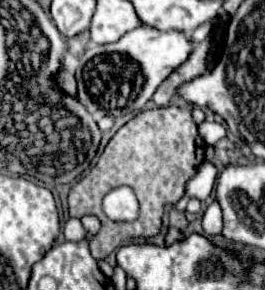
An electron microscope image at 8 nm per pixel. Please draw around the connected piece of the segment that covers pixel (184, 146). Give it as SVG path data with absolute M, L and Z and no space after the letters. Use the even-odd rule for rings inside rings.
M177 107L145 109L135 119L125 123L111 137L95 169L91 169L89 175L75 183L67 197L71 217L95 213L101 219L103 227L91 241L91 255L95 259L105 259L111 251L115 251L123 241L131 237L153 237L159 233L163 205L177 203L185 195L187 181L197 173L205 159L205 147L207 145L201 139L195 121L191 119L191 111L181 111ZM119 185L129 185L137 195L141 211L135 221L123 223L103 219L101 201L111 189Z

